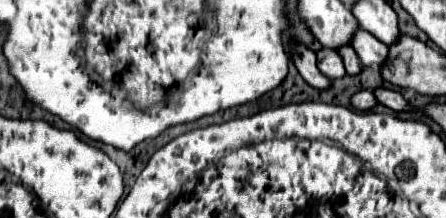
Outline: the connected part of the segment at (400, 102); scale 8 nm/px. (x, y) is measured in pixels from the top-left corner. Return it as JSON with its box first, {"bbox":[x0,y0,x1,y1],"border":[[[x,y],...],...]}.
{"bbox":[374,87,408,111],"border":[[[378,87],[378,89],[374,89],[374,97],[376,97],[378,103],[382,103],[382,105],[394,109],[394,111],[404,111],[404,109],[408,109],[408,103],[404,101],[404,97],[402,97],[398,91],[394,91],[394,89]]]}

